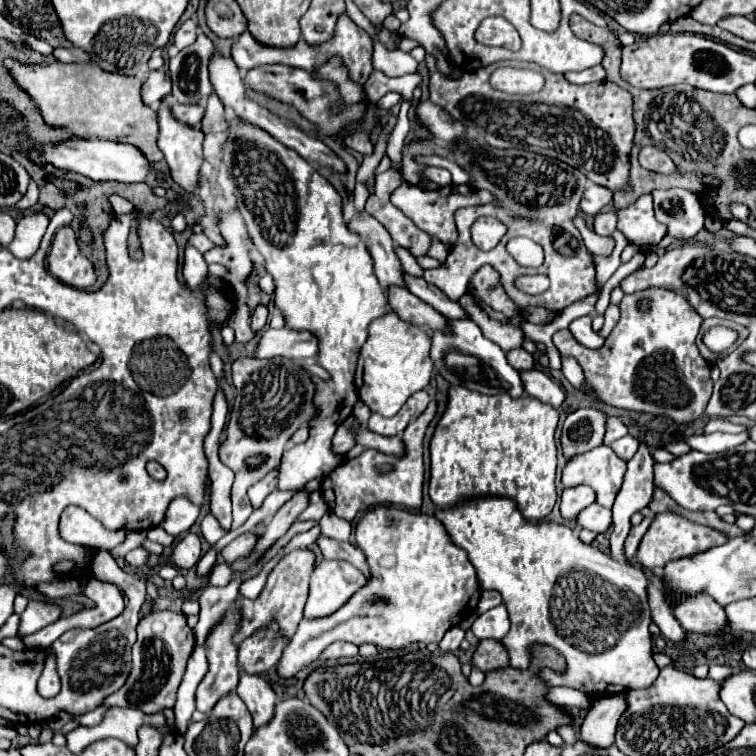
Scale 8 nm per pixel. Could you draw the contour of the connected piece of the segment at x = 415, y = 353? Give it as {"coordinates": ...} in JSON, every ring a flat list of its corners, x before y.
{"coordinates":[[387,303,387,315,369,325,369,337,361,347,355,373,359,399,371,409,371,413,393,417,405,405,409,395,427,387,431,373,433,361,429,357,429,335,421,327,399,319]]}

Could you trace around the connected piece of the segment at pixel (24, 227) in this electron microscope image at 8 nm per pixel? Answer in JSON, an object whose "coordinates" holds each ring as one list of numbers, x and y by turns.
{"coordinates":[[45,213,25,215,25,217,17,223,15,239,13,239,13,243,9,245,11,253,13,253,15,257,19,257,19,259,29,259,29,257,37,251,43,235,45,235,45,231,47,231,47,225,49,225,49,217,47,217]]}

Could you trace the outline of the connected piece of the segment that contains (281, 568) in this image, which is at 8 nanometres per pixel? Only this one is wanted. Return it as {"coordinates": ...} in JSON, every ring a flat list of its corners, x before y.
{"coordinates":[[293,551,277,563,277,567,267,577,267,585,261,591,261,595,255,601,249,601,249,599,241,601,243,603,243,623,235,637,237,643,241,643,253,631,269,625,273,619,277,619,277,623,285,635,291,637,293,631,297,631,297,627,303,619,305,599,309,595,309,575,313,571,313,563,315,563,315,555,311,551]]}

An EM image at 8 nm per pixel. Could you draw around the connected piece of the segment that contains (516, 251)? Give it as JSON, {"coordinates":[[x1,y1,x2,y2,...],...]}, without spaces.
{"coordinates":[[515,237,507,243,507,251,511,257,523,267,541,267,543,263,543,249,535,241,527,237]]}

